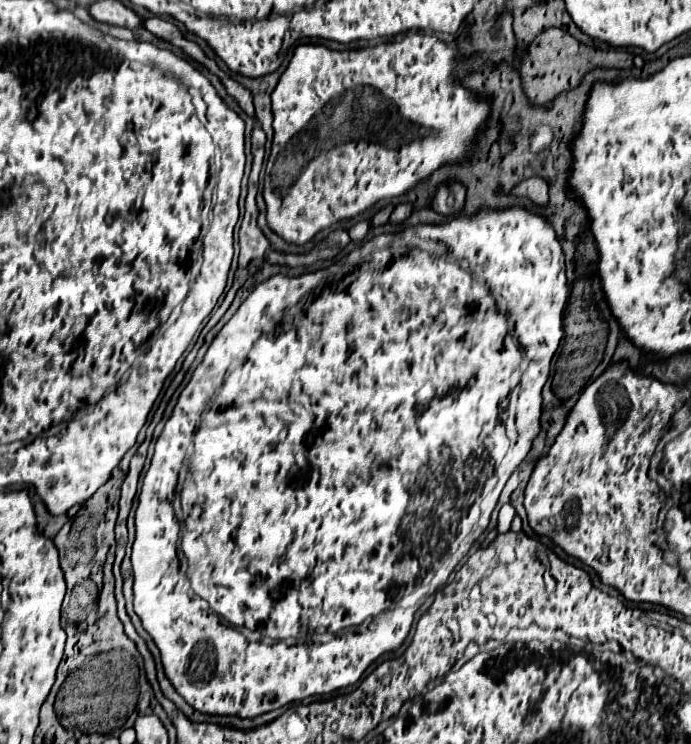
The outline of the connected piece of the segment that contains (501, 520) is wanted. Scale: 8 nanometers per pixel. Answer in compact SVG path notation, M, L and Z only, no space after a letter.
M509 503L504 504L498 513L497 531L498 533L506 533L510 530L512 520L516 514L516 511Z

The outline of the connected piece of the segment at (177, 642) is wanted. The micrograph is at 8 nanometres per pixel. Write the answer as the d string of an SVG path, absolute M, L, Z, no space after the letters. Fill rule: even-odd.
M483 207L483 209L481 209L481 211L477 211L477 213L475 213L475 215L471 215L471 217L465 217L465 215L462 215L462 214L457 214L457 215L455 215L455 216L453 216L453 217L451 217L451 218L452 218L452 219L449 219L449 220L447 220L447 221L446 221L446 222L447 222L447 223L442 223L442 224L439 224L439 225L434 225L434 224L419 224L419 225L417 225L417 227L409 227L409 228L408 228L408 229L407 229L407 233L405 233L405 237L403 237L403 235L395 235L395 237L393 237L393 239L391 239L391 241L389 241L389 245L387 245L387 247L383 247L383 249L375 249L375 251L373 251L373 253L371 253L371 255L367 255L367 257L365 257L365 259L361 259L361 253L359 253L359 251L355 251L355 253L349 253L349 255L347 255L347 257L343 257L343 259L339 259L339 263L333 263L333 265L329 265L329 267L325 267L325 269L319 269L319 271L313 271L313 273L305 273L305 275L301 275L301 281L299 281L299 277L287 277L287 275L271 275L271 277L269 277L269 279L267 279L267 281L263 281L263 283L259 283L259 285L257 285L257 287L255 287L255 289L253 289L253 291L251 291L251 293L249 293L249 297L247 297L247 299L245 299L245 301L243 301L243 303L241 303L241 307L239 307L239 309L237 309L237 313L235 313L235 315L233 315L233 317L231 317L231 319L229 319L229 321L227 321L227 323L225 323L225 325L223 325L223 329L221 329L221 331L219 331L219 333L217 333L217 335L216 335L216 337L215 337L215 338L214 338L214 340L213 340L213 342L212 342L212 343L211 343L211 345L210 345L210 347L209 347L209 348L208 348L208 350L207 350L207 352L206 352L206 354L205 354L205 356L204 356L204 358L203 358L203 360L202 360L202 361L201 361L201 363L200 363L200 364L199 364L199 365L198 365L198 366L197 366L197 367L196 367L196 369L195 369L195 370L194 370L194 371L193 371L193 373L192 373L192 376L191 376L191 378L190 378L190 381L189 381L189 383L188 383L188 384L187 384L187 386L186 386L186 387L185 387L185 388L184 388L184 390L183 390L183 391L182 391L182 392L181 392L181 394L180 394L180 396L179 396L179 398L178 398L178 402L177 402L177 404L176 404L176 405L175 405L175 407L174 407L174 410L173 410L173 412L172 412L172 415L171 415L171 417L170 417L170 418L169 418L169 419L168 419L168 421L167 421L167 422L166 422L166 424L165 424L165 426L164 426L164 429L163 429L163 433L161 433L161 435L159 435L159 438L158 438L158 439L157 439L157 441L156 441L156 443L155 443L155 453L153 453L153 457L152 457L152 459L151 459L151 465L149 465L149 469L147 469L147 473L145 473L145 479L143 479L143 487L141 487L141 493L139 493L139 503L137 503L137 511L135 511L135 527L137 527L137 531L135 531L135 543L133 543L133 553L131 553L131 563L133 563L133 573L135 573L135 585L133 585L133 593L135 593L135 601L133 601L133 605L135 605L135 613L137 613L137 615L139 615L139 619L141 619L141 623L143 623L143 627L145 627L145 631L147 631L147 633L149 633L149 635L151 635L151 637L153 637L153 641L155 641L155 645L157 645L157 647L159 647L159 651L161 651L161 661L163 661L163 669L165 669L165 675L167 675L167 679L169 679L169 681L171 681L171 685L173 685L173 687L175 687L175 691L177 691L177 693L179 693L179 695L181 695L181 697L183 697L183 699L185 699L185 701L187 701L187 703L189 703L189 705L191 705L191 707L193 707L193 709L197 709L197 711L201 711L201 713L207 713L207 715L237 715L237 717L241 717L241 719L255 719L255 717L259 717L259 715L263 715L263 713L269 713L269 711L273 711L273 709L279 709L279 707L285 707L285 705L289 705L289 703L293 703L293 701L301 701L301 699L305 699L305 697L313 697L313 695L327 695L327 693L331 693L331 691L337 691L337 689L345 689L345 687L349 687L349 685L355 685L355 683L357 683L357 681L359 681L359 679L361 679L361 675L363 675L363 673L365 673L365 669L367 669L367 667L369 667L369 665L371 665L371 663L373 663L373 661L377 661L377 659L379 659L379 657L381 657L381 655L385 655L385 653L391 653L391 651L397 651L397 649L399 649L399 647L401 647L401 645L403 645L403 641L405 641L405 637L407 637L407 633L409 633L409 629L411 629L411 625L413 625L413 617L415 617L415 613L417 613L417 609L419 609L419 607L421 607L421 605L423 605L423 603L425 603L425 599L427 599L427 597L429 597L429 595L433 595L433 593L437 593L437 591L439 591L439 589L441 589L441 587L445 587L445 585L447 585L447 579L449 579L449 575L451 575L451 573L453 573L453 569L455 569L455 567L457 567L457 563L459 563L459 559L463 559L463 557L465 557L465 555L467 555L467 553L469 553L469 549L471 549L471 545L473 545L473 543L475 543L475 541L477 541L477 539L479 539L479 537L481 537L481 533L483 533L483 531L485 531L485 529L487 529L487 525L489 525L489 519L491 519L491 511L493 511L493 509L495 509L495 505L497 505L497 499L499 499L499 493L501 493L501 489L503 489L503 485L505 485L505 481L507 481L507 477L509 477L509 475L511 475L511 473L513 473L513 471L515 471L515 469L517 469L517 465L519 465L519 463L521 463L521 461L523 461L523 459L525 459L525 455L527 455L527 453L529 453L529 449L531 449L531 443L533 443L533 439L535 439L535 437L537 437L537 433L539 433L539 431L541 431L541 423L539 423L539 417L541 417L541 405L543 405L543 397L541 397L541 389L543 389L543 385L545 385L545 381L547 381L547 377L549 377L549 371L551 371L551 359L553 359L553 355L555 355L555 353L557 353L557 349L559 349L559 343L561 343L561 339L563 339L563 311L565 311L565 303L567 303L567 299L569 299L569 289L567 289L567 275L565 275L565 269L567 269L567 267L565 267L565 253L563 253L563 247L561 247L561 243L559 243L559 241L557 241L557 237L555 237L555 231L553 231L553 225L551 225L551 223L549 223L549 221L547 221L547 219L545 219L545 217L543 217L543 215L539 215L539 213L531 213L531 211L529 211L529 209L525 209L525 207L505 207L505 209L491 209L491 207ZM509 319L511 319L511 323L513 323L513 325L515 325L515 335L517 335L517 337L519 337L519 341L521 341L521 343L523 343L523 351L525 351L525 357L527 357L527 359L529 359L529 367L527 367L527 371L525 371L525 373L523 373L523 371L521 371L521 359L523 359L523 357L521 357L521 343L519 343L519 341L515 341L515 337L513 337L513 335L511 335L511 331L509 331ZM515 385L521 385L521 391L519 391L519 399L517 399L517 417L515 417L515 425L517 425L517 431L519 431L519 439L517 439L517 443L515 443L515 445L513 445L513 447L511 447L511 451L509 451L509 453L507 453L507 457L505 457L505 459L503 459L503 463L501 463L501 459L499 459L499 453L501 453L501 455L503 455L503 453L505 453L505 449L507 449L507 447L509 447L509 441L507 441L507 439L505 439L505 437L503 437L503 421L501 421L501 413L503 413L503 407L505 407L505 405L507 405L507 395L509 395L509 393L511 393L511 389L513 389L513 387L515 387ZM195 427L197 427L197 437L195 437L195 451L193 451L193 455L191 455L191 459L189 459L189 463L187 463L187 467L189 467L189 471L191 471L191 477L189 477L189 479L187 479L187 481L183 481L183 485L181 485L181 509L183 509L183 525L185 525L185 531L183 531L183 535L181 535L181 551L183 551L183 555L185 555L185 557L187 557L187 577L189 577L189 581L191 581L191 589L193 589L193 591L195 591L195 593L197 593L197 595L199 595L199 597L203 597L203 599L205 599L205 601L211 601L211 605L213 605L213 611L215 611L215 613L217 613L217 615L219 615L219 617L223 617L223 619L225 619L225 621L233 621L233 627L231 627L231 625L223 625L223 623L219 623L219 617L217 617L217 615L211 615L211 613L205 613L205 611L203 611L203 609L201 609L201 607L195 607L195 595L191 595L191 593L189 593L189 587L187 587L187 585L185 585L185 587L183 587L183 573L181 573L181 563L179 563L179 557L177 557L177 541L179 541L179 521L177 521L177 519L175 519L175 513L173 513L173 495L175 495L175 485L177 485L177 475L179 475L179 471L181 471L181 467L183 467L183 459L185 459L185 455L187 455L187 449L189 449L189 447L191 447L191 445L193 445L193 435L195 435ZM491 479L495 479L495 481L497 481L497 483L495 483L495 485L493 485L493 489L489 489L489 487L487 487L487 483L489 483L489 481L491 481ZM409 561L413 561L413 563L415 563L415 567L413 567L413 581L409 581L409 579L405 579L405 571L403 571L403 573L401 573L401 569L399 569L399 567L401 567L401 563L403 563L403 565L407 565L407 563L409 563ZM275 575L277 575L277 577L287 577L287 581L283 581L283 583L271 583L271 581L269 581L269 579L271 579L271 577L275 577ZM307 619L309 619L309 621L313 621L313 619L315 619L315 621L317 621L317 623L319 623L319 627L325 627L325 631L329 631L329 633L339 633L339 635L337 635L337 637L335 637L335 639L331 639L331 641L329 641L329 643L319 643L319 645L317 645L317 643L311 643L311 641L307 641L307 643L303 643L303 645L293 645L293 647L287 647L287 645L285 645L285 643L283 643L283 641L285 641L285 639L299 639L299 637L301 637L301 629L303 629L303 623L305 623L305 621L307 621ZM235 627L237 627L237 629L251 629L251 631L261 631L261 635L263 635L263 637L269 637L269 639L273 639L273 643L271 643L271 645L267 645L267 643L261 643L261 641L257 641L257 643L249 643L249 641L247 641L247 639L245 639L245 637L243 637L243 635L241 635L241 633L239 633L239 631L237 631L237 629L235 629Z

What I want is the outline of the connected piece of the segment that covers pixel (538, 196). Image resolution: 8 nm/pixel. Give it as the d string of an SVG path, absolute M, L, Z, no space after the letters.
M529 177L525 181L521 181L515 189L513 195L519 197L527 197L537 205L545 205L549 201L549 189L547 189L547 181L543 177Z

